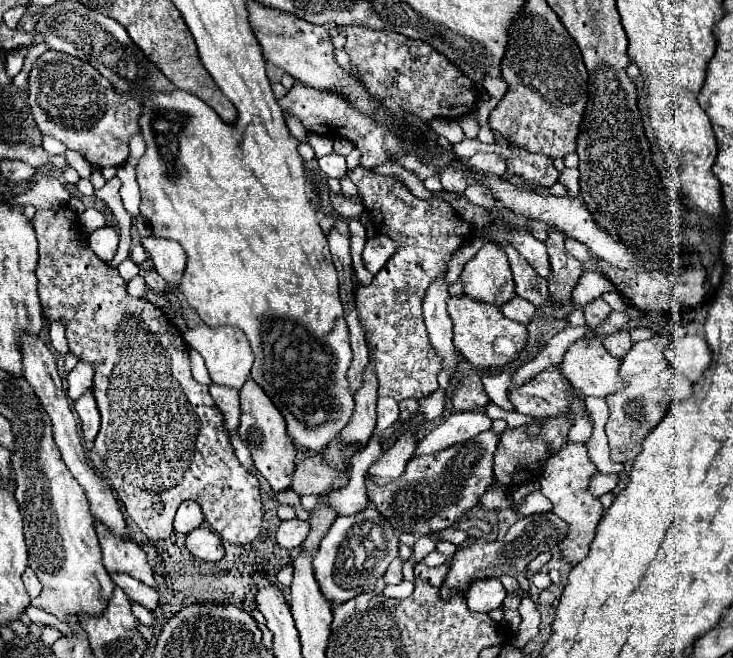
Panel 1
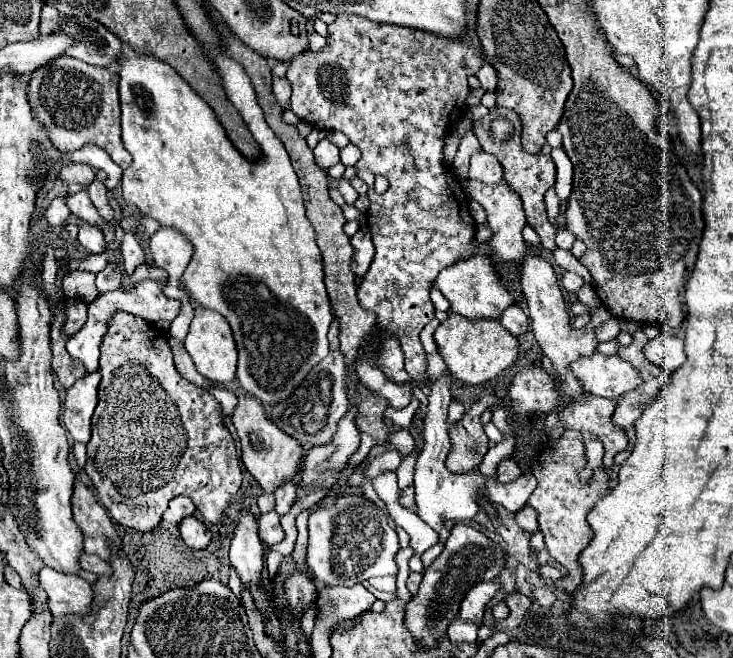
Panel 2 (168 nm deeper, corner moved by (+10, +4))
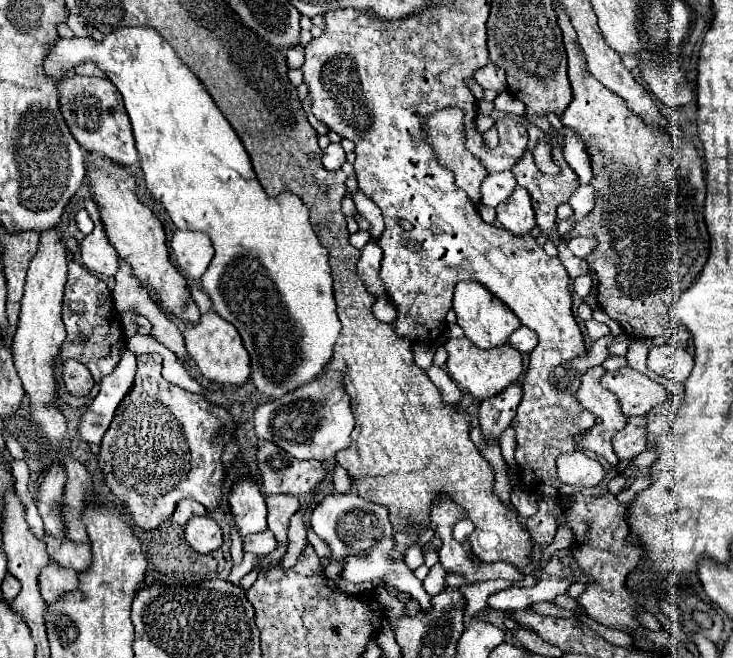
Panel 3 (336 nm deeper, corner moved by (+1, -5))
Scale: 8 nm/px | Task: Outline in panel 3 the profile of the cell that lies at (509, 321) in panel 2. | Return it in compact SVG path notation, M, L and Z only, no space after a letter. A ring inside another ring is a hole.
M521 325L517 331L513 331L513 335L509 337L509 343L521 353L531 353L533 347L537 345L537 335L529 327Z

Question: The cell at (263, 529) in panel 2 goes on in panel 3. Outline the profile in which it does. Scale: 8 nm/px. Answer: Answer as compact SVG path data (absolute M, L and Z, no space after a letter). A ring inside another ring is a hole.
M269 529L257 535L247 535L243 539L243 551L251 551L257 555L269 555L273 549L277 549L277 539Z

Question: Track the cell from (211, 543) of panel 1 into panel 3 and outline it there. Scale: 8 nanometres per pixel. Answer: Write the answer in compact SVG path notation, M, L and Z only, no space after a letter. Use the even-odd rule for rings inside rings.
M193 517L185 525L185 539L197 553L211 553L223 543L221 529L211 517Z

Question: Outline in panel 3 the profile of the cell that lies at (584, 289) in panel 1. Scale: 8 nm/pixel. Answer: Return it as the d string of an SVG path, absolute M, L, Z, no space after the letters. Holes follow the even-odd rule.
M583 275L583 277L573 279L573 291L575 291L579 297L587 297L589 291L591 291L591 277L589 277L589 275Z

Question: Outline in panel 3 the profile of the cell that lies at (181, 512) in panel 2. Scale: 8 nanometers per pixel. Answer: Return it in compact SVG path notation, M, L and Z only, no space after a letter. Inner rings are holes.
M183 499L183 501L177 503L177 509L175 509L171 519L179 525L187 525L187 521L191 517L197 517L197 515L207 515L207 509L201 503L193 501L193 499Z

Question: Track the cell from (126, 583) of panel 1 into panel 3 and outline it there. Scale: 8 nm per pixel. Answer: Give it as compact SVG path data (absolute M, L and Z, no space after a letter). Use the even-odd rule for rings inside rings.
M45 535L45 541L47 541L47 553L55 557L55 561L59 561L63 567L73 567L73 571L77 573L83 573L91 567L93 557L89 545L73 543L69 537L57 539L49 535Z

